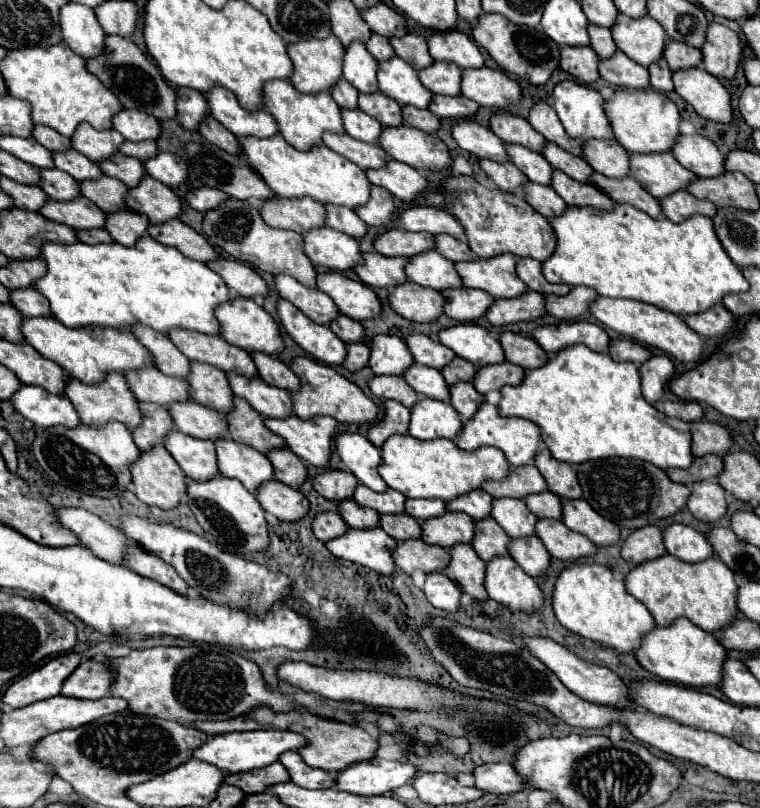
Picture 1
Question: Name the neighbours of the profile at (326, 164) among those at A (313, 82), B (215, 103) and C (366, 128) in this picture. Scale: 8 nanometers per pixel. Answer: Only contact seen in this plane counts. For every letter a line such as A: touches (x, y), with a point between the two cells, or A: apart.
A: apart
B: touches (258, 137)
C: apart

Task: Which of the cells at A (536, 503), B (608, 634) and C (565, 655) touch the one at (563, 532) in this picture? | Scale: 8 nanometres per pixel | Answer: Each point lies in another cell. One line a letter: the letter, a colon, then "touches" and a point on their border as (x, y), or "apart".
A: touches (550, 518)
B: touches (578, 560)
C: apart

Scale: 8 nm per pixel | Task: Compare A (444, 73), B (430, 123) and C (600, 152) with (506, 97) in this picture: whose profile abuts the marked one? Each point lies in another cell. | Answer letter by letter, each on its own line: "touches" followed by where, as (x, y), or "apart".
A: touches (460, 80)
B: apart
C: apart

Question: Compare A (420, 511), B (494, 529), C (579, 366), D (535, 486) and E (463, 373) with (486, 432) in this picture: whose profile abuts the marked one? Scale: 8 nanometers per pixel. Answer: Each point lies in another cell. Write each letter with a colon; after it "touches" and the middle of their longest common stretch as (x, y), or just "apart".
A: apart
B: apart
C: touches (524, 419)
D: touches (520, 465)
E: apart

